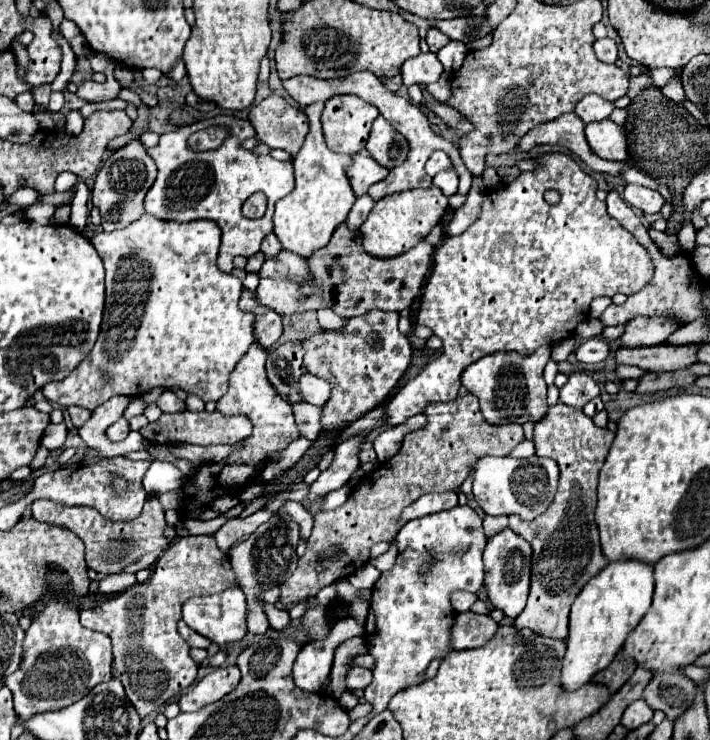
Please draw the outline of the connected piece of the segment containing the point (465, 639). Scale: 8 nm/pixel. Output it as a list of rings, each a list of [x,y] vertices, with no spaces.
[[[461,612],[455,618],[455,628],[451,632],[451,644],[455,644],[455,650],[483,646],[487,644],[487,640],[493,638],[499,628],[499,624],[487,614]]]

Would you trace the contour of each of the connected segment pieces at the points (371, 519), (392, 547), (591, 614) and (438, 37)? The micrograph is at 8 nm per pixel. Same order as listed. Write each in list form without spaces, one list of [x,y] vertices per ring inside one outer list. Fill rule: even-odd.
[[[473,394],[457,396],[451,402],[429,404],[425,408],[429,424],[403,438],[401,450],[375,468],[347,498],[343,506],[331,512],[317,512],[313,516],[313,532],[307,540],[307,550],[299,558],[297,570],[287,578],[279,590],[283,606],[299,604],[315,596],[321,588],[335,580],[347,578],[367,564],[369,548],[375,542],[391,540],[395,536],[395,520],[399,512],[429,492],[459,490],[469,474],[471,462],[479,456],[507,456],[521,440],[523,428],[519,424],[489,424]]]
[[[391,540],[391,542],[389,542],[389,550],[387,550],[383,556],[375,558],[375,560],[373,560],[373,566],[375,566],[377,570],[385,572],[385,570],[389,570],[389,568],[395,564],[395,560],[397,560],[397,542]]]
[[[613,560],[603,570],[599,570],[587,586],[577,594],[571,616],[569,616],[569,636],[567,636],[567,654],[563,660],[561,684],[567,690],[575,690],[589,682],[593,674],[607,668],[607,662],[613,660],[617,650],[621,650],[627,634],[647,608],[651,606],[655,584],[653,566],[643,560]]]
[[[431,26],[429,30],[427,30],[427,44],[429,44],[429,50],[431,52],[437,52],[439,48],[443,48],[447,42],[449,42],[449,38],[439,30],[439,28],[435,28],[435,26]]]

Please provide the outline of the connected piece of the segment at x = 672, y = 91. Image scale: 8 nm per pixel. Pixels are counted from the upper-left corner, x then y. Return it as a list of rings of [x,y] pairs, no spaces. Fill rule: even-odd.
[[[673,78],[669,84],[665,84],[665,86],[661,86],[661,92],[669,98],[669,100],[675,100],[677,104],[681,104],[683,100],[685,100],[685,94],[683,94],[683,86],[681,86],[681,82],[677,80],[677,78]]]

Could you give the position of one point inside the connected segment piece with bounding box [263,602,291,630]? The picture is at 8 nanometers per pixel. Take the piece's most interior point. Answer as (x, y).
(277, 618)

